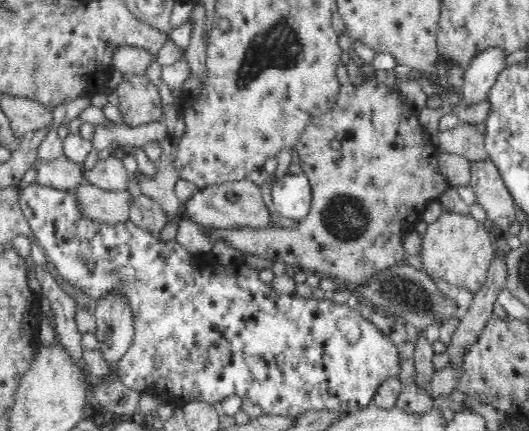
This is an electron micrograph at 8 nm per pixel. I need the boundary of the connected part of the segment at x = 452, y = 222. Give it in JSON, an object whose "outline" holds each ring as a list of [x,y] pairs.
{"outline":[[[449,212],[443,214],[439,221],[430,223],[420,236],[419,253],[422,270],[432,278],[447,282],[454,291],[458,288],[478,293],[488,276],[491,260],[496,253],[492,249],[489,230],[479,224],[470,215]]]}

